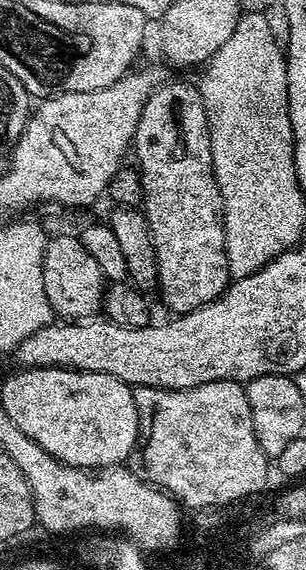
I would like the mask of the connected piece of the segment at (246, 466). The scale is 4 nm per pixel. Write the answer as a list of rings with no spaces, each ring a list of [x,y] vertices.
[[[226,379],[186,387],[180,391],[168,391],[165,387],[135,387],[133,394],[143,434],[141,451],[143,447],[146,478],[155,486],[163,488],[168,495],[175,496],[184,508],[227,509],[268,490],[269,457],[257,441],[253,413],[249,409],[249,397],[244,384]]]

